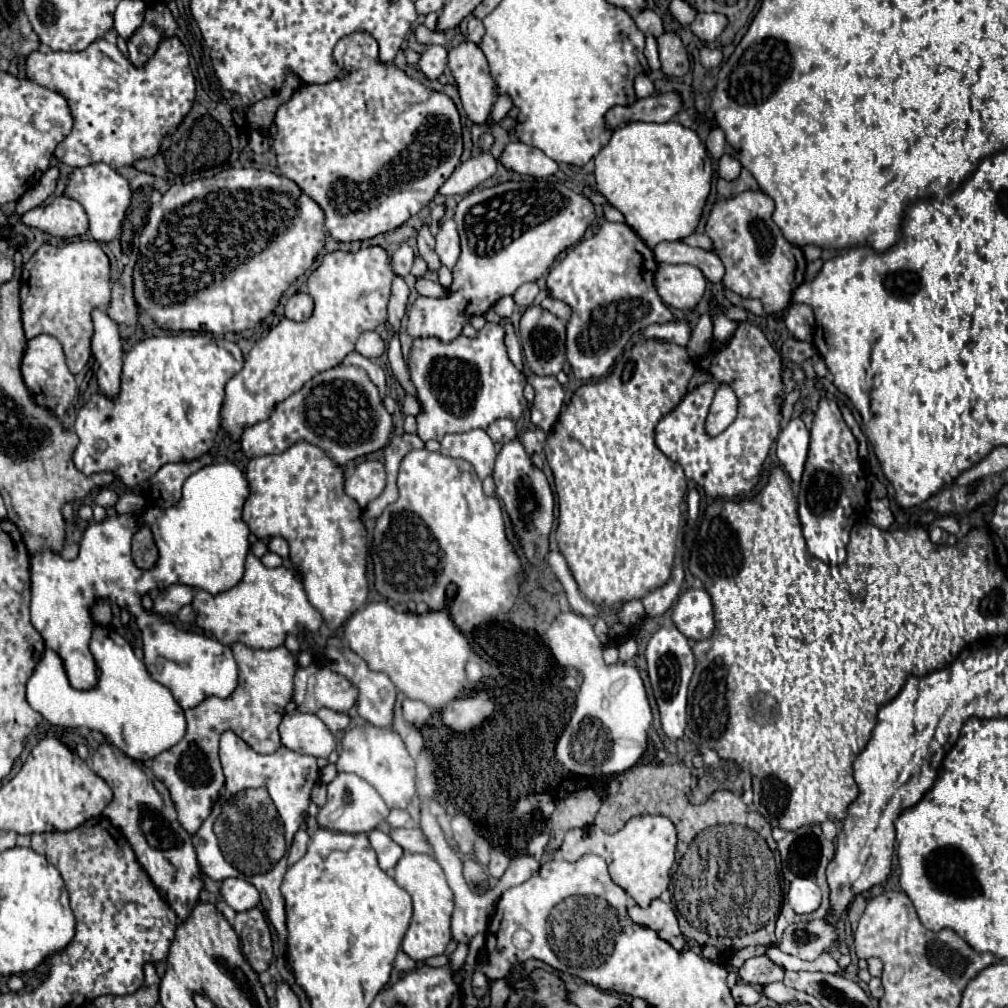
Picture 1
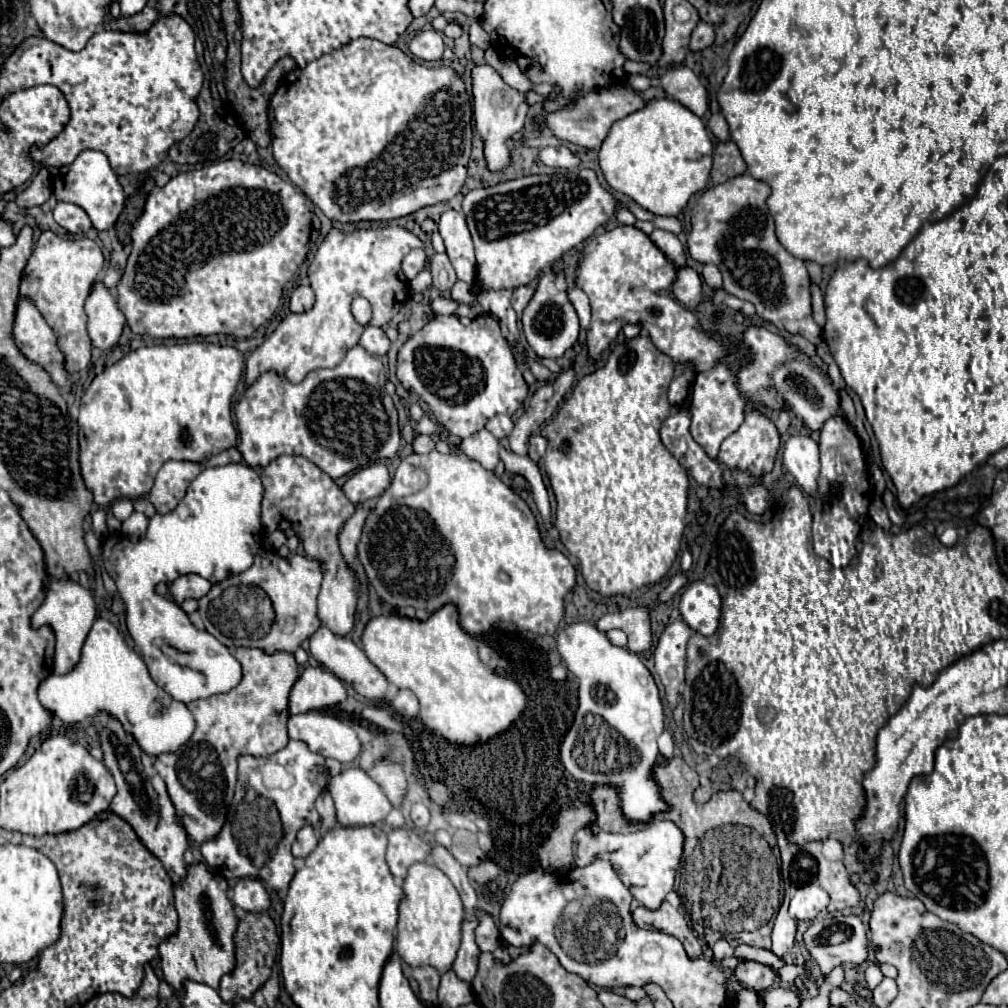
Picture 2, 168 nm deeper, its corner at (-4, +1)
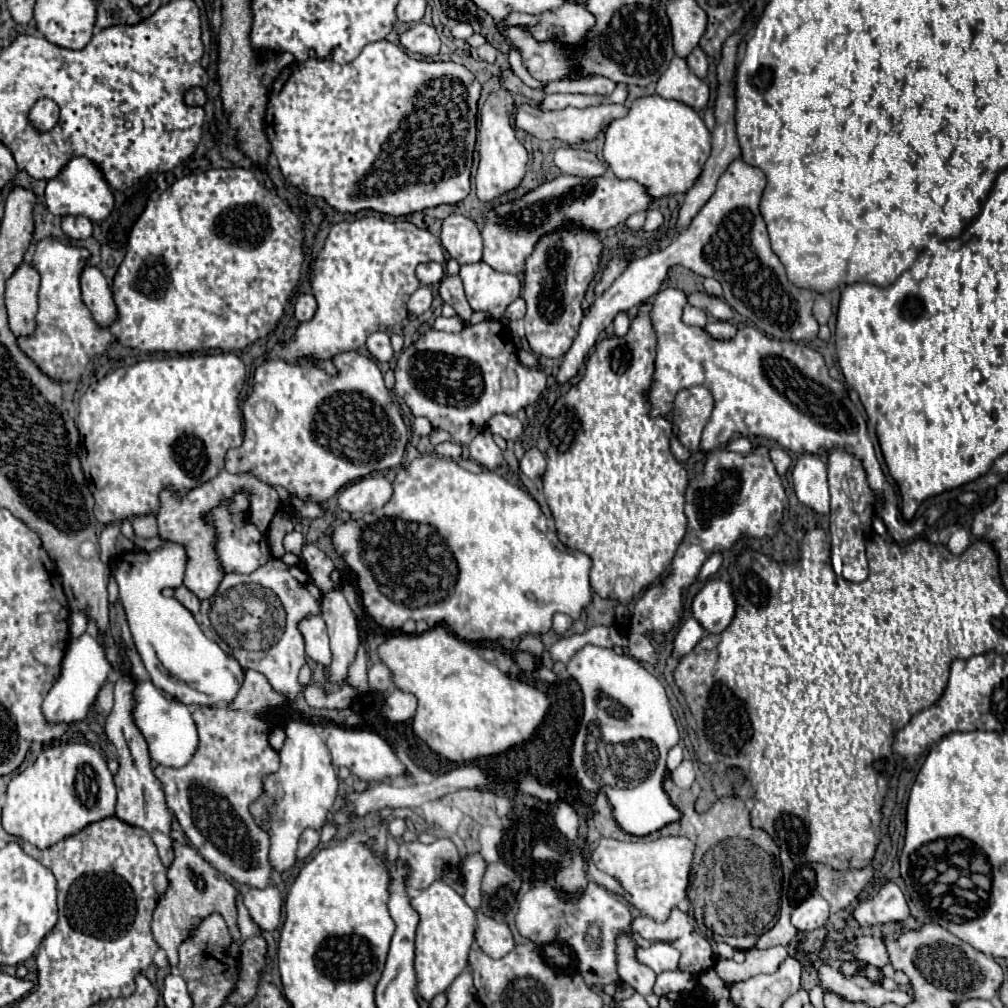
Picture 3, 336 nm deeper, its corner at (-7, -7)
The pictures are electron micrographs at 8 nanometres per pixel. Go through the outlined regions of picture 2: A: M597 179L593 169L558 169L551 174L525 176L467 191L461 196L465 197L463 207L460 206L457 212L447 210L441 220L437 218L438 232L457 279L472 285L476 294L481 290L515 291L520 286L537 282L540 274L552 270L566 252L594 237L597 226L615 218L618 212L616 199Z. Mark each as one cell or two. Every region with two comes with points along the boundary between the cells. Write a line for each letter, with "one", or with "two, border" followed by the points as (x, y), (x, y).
A: two, border (460, 209), (473, 244), (475, 273), (472, 284)

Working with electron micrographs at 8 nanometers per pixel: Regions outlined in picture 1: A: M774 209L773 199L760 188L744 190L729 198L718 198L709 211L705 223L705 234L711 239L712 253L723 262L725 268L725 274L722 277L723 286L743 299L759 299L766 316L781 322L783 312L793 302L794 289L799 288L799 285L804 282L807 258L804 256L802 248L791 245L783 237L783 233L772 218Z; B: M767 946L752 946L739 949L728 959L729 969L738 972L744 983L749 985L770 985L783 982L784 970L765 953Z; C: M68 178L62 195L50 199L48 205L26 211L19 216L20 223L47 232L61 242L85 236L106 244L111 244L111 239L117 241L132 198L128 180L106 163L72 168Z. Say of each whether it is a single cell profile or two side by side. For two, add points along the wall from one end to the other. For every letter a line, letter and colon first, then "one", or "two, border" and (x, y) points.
A: one
B: two, border (764, 955), (751, 956), (737, 971)
C: two, border (62, 195), (73, 198), (84, 210), (88, 222), (87, 235)

